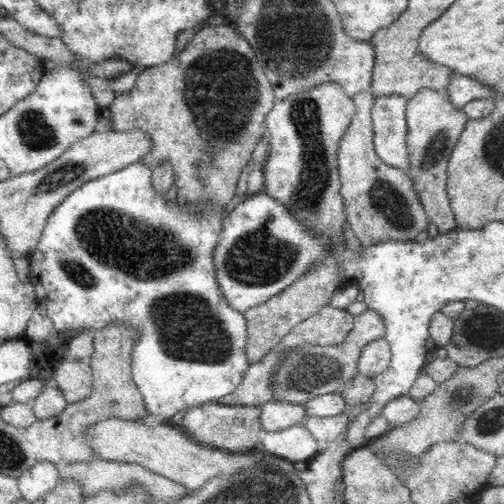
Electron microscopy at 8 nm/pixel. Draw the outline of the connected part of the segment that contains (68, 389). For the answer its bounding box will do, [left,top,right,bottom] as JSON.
[53,359,93,405]

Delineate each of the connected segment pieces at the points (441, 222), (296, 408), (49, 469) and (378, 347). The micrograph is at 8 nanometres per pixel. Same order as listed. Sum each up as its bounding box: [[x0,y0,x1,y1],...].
[[405,88,469,234],[259,400,306,433],[17,461,59,502],[358,337,391,377]]

